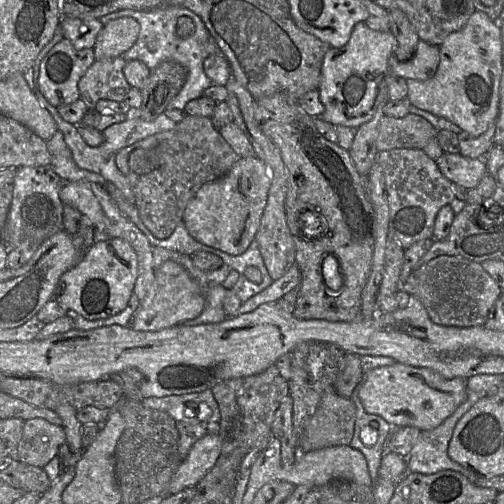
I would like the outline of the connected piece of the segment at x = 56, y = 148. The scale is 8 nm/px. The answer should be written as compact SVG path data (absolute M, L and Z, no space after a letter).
M61 131L46 141L47 149L51 155L51 165L53 170L63 180L63 182L75 182L80 180L90 181L106 187L109 182L99 173L89 171L77 166L72 157L72 153L64 141Z

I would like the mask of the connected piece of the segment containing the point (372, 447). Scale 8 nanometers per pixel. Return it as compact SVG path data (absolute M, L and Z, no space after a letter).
M358 386L350 399L355 406L356 417L353 437L348 446L358 450L365 457L373 487L385 453L385 441L389 436L391 425L379 415L366 413L358 397Z

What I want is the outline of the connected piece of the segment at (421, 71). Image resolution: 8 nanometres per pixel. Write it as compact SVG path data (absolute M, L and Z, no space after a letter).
M419 40L414 55L407 61L398 61L391 56L389 59L389 73L404 79L425 81L432 78L439 65L439 46Z

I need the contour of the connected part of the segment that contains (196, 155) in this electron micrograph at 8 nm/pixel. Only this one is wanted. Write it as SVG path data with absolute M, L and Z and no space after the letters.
M186 115L173 129L151 135L120 149L115 162L129 180L144 225L156 238L165 239L172 234L179 222L183 221L184 210L199 188L222 177L240 158L213 126L211 118Z

